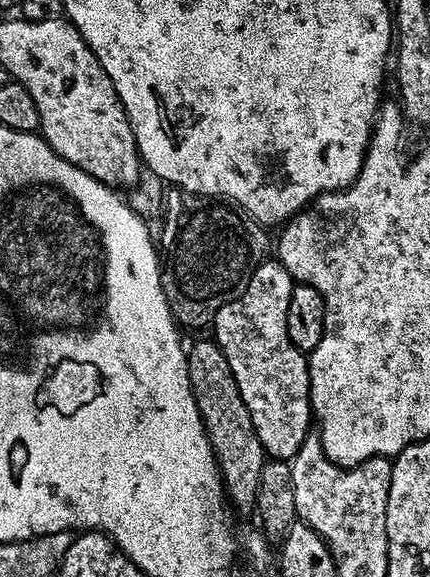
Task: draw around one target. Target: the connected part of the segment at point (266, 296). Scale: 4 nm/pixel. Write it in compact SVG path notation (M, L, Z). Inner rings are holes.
M264 261L254 270L244 290L218 310L212 324L212 338L224 353L232 369L232 377L240 389L240 397L244 397L244 405L248 405L248 413L252 413L256 437L260 437L262 447L270 459L287 461L294 458L312 431L310 365L307 356L298 351L288 337L288 297L292 297L294 284L294 278L282 263Z

